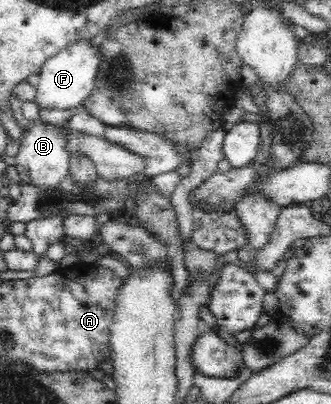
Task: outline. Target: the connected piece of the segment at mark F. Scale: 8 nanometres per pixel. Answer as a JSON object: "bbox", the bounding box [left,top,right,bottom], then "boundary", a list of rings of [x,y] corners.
{"bbox":[36,38,104,109],"boundary":[[[90,38],[70,42],[64,49],[55,53],[44,62],[36,85],[38,106],[52,109],[72,109],[80,106],[94,89],[100,65],[104,59],[100,46],[92,45]]]}

